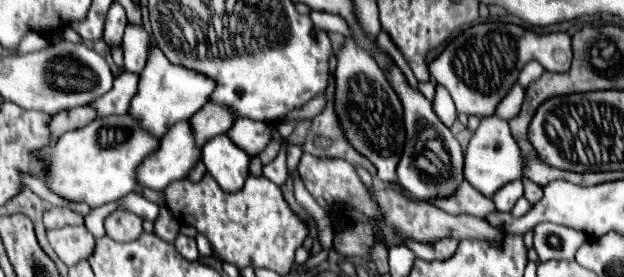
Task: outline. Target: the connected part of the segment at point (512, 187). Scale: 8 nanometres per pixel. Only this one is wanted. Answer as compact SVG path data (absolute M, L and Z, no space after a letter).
M512 181L508 185L504 185L494 197L492 201L496 203L496 211L512 211L514 203L522 197L524 193L524 187L522 187L522 181Z

